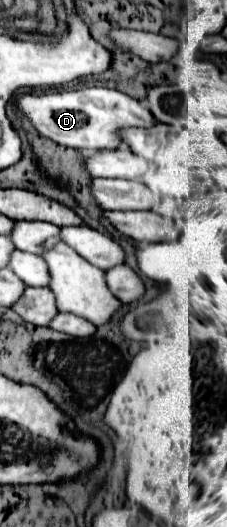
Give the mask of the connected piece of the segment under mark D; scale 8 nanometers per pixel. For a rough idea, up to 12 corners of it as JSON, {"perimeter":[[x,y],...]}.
{"perimeter":[[108,87],[18,101],[40,135],[74,149],[126,147],[154,127],[138,99]]}

